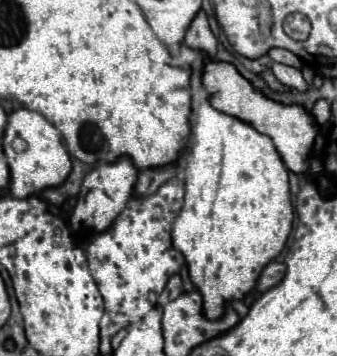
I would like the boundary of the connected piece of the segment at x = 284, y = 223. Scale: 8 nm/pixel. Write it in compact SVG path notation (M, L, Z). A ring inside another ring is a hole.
M202 100L192 120L184 180L186 196L172 226L172 244L184 254L190 278L204 298L204 316L216 320L222 316L226 300L240 300L254 288L262 268L282 252L292 232L294 210L290 200L288 168L284 166L270 136L260 134L252 124L236 116L218 112L208 100Z

